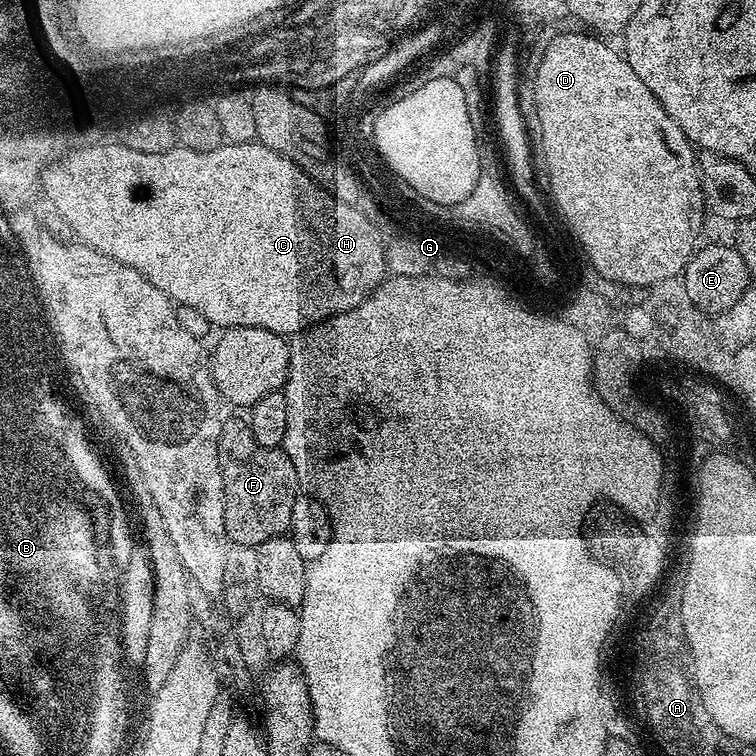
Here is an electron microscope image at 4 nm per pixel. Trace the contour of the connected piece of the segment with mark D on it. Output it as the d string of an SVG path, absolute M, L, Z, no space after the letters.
M596 34L589 39L584 39L582 36L564 36L564 39L560 40L554 38L542 54L535 79L534 102L537 103L539 122L542 125L542 149L546 152L549 180L554 183L560 204L563 204L564 212L568 213L572 224L576 225L577 232L580 232L581 239L584 239L584 244L592 254L592 260L597 262L604 273L632 283L647 283L649 280L659 279L668 282L679 277L701 243L700 227L704 224L706 209L704 191L700 186L698 152L692 141L686 138L678 122L674 122L674 118L666 114L662 102L658 102L658 98L650 94L650 86L646 86L646 82L642 82L642 78L634 74L634 70L623 55L599 39L603 40Z

